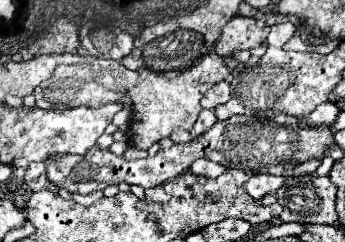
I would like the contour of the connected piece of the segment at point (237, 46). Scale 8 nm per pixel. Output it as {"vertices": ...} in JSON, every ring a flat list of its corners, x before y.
{"vertices":[[233,16,225,24,213,48,221,56,229,56,237,50,251,50,263,42,267,32,269,32,269,26,261,20,247,18,247,16]]}

